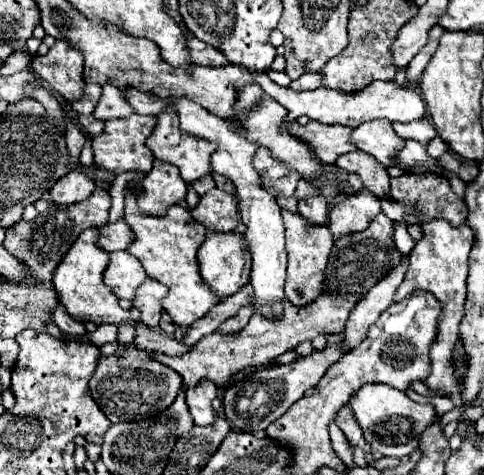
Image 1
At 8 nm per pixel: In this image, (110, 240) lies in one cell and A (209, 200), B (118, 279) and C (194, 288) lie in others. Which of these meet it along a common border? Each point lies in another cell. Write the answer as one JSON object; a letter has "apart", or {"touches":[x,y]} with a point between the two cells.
{"A":"apart","B":{"touches":[117,250]},"C":{"touches":[131,232]}}

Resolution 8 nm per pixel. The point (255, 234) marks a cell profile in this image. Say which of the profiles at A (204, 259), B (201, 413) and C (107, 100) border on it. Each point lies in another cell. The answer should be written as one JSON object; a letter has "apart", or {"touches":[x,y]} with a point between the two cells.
{"A":{"touches":[250,257]},"B":"apart","C":{"touches":[128,102]}}

